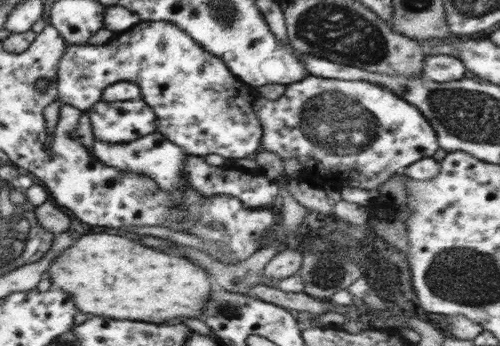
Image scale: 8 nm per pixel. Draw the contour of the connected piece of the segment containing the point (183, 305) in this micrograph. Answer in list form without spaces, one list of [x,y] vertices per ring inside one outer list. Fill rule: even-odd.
[[[87,234],[81,236],[71,248],[67,248],[59,258],[51,263],[45,276],[51,279],[55,290],[65,290],[81,312],[90,316],[105,316],[105,318],[119,318],[119,320],[141,320],[141,322],[155,322],[161,324],[163,320],[175,318],[199,318],[205,302],[211,294],[211,284],[207,274],[197,268],[187,258],[169,256],[159,250],[147,248],[123,236],[111,234]]]

